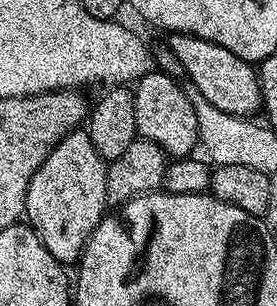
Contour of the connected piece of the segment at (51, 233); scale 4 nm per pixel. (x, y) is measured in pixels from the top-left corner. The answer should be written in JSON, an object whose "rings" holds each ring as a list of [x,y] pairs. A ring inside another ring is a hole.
{"rings":[[[79,127],[40,163],[36,175],[28,183],[25,220],[36,231],[40,243],[48,247],[52,259],[70,267],[81,257],[92,231],[108,212],[106,204],[106,162],[96,151],[89,132]]]}

